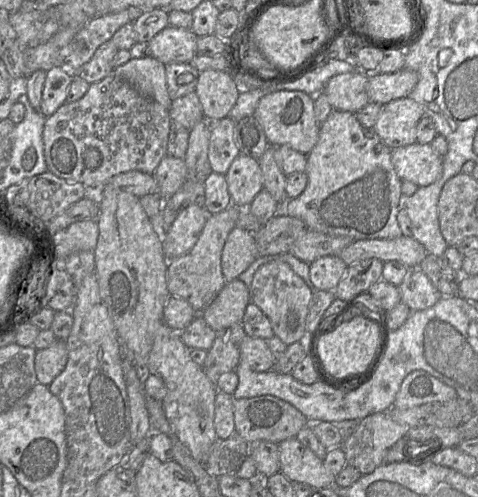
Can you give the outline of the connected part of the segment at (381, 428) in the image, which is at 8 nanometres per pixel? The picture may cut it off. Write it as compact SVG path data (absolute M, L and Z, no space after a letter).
M379 412L360 420L357 429L344 441L341 449L346 458L346 464L359 470L362 475L372 473L384 463L388 450L401 439L410 428L394 421L387 412Z

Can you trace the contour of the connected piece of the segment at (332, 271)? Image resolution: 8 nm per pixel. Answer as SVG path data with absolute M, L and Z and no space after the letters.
M336 255L323 256L309 264L309 278L317 290L334 291L347 265Z

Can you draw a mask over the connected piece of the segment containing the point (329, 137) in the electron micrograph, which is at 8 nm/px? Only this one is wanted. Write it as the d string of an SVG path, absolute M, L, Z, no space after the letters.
M332 110L320 125L318 141L307 155L304 172L308 177L304 191L298 197L281 203L277 214L301 220L308 230L329 236L347 236L354 241L394 239L402 235L397 222L397 213L404 200L402 180L394 170L391 149L381 141L373 128L362 126L354 113Z

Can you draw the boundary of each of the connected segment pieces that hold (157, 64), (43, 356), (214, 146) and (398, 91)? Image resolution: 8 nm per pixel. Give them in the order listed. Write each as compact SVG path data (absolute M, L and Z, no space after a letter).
M152 56L132 58L112 72L126 80L140 95L170 109L172 100L167 90L165 64Z
M57 339L47 348L37 350L35 372L37 381L49 386L65 369L68 361L68 349L65 340Z
M226 117L211 122L208 160L212 172L225 175L233 160L240 154L234 140L235 121Z
M407 68L391 74L379 72L366 74L368 76L367 94L369 102L379 105L408 97L419 80L418 74Z

